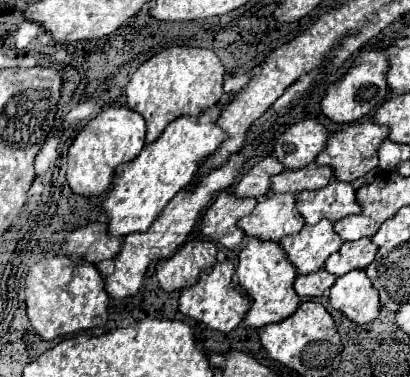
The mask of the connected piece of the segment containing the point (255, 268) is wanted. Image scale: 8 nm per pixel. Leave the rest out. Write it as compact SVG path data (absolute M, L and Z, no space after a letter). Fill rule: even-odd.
M256 238L248 240L238 258L236 278L246 294L252 298L252 308L244 316L244 324L250 328L262 328L266 324L282 322L284 318L292 316L300 304L300 298L292 286L296 278L296 268L288 264L286 254L278 242L264 242Z

